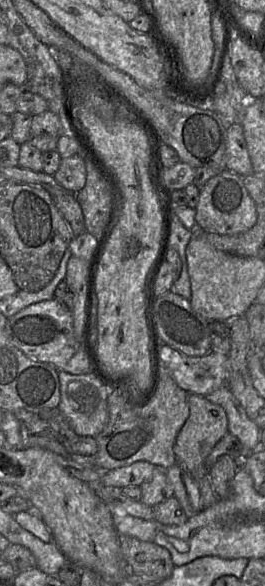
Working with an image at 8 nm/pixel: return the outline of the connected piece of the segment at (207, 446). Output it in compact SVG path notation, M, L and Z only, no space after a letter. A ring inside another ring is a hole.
M188 394L187 401L189 417L175 439L174 453L178 463L183 466L198 484L204 509L215 505L219 501L212 487L209 469L205 465L205 460L215 445L229 433L228 418L225 410L220 405L212 403L204 396Z

